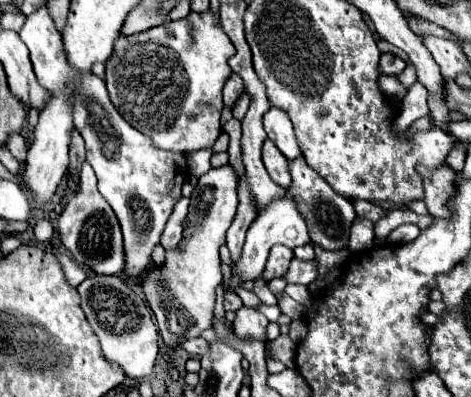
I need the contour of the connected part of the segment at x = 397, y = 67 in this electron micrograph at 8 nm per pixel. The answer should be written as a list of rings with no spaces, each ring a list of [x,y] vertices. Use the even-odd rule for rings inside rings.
[[[383,53],[381,55],[381,63],[379,63],[379,73],[381,75],[399,75],[405,69],[405,61],[391,55],[391,53]]]

